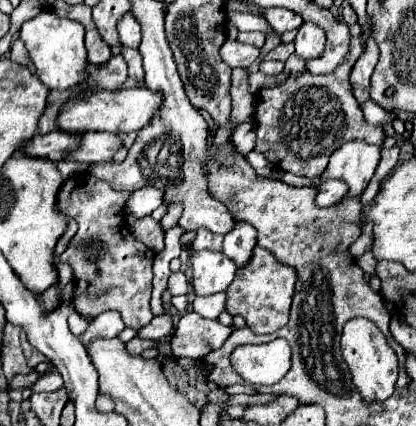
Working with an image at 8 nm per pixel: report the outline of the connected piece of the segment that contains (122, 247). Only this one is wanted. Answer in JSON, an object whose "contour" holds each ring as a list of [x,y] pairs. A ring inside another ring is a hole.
{"contour":[[[92,174],[66,180],[58,194],[60,210],[74,212],[78,232],[68,242],[60,260],[74,272],[76,288],[72,304],[78,314],[94,318],[104,310],[118,310],[124,316],[124,324],[138,330],[154,318],[150,310],[154,252],[136,240],[128,230],[122,212],[126,198],[126,192],[110,188],[108,182],[98,180]],[[102,290],[104,294],[98,296]]]}

